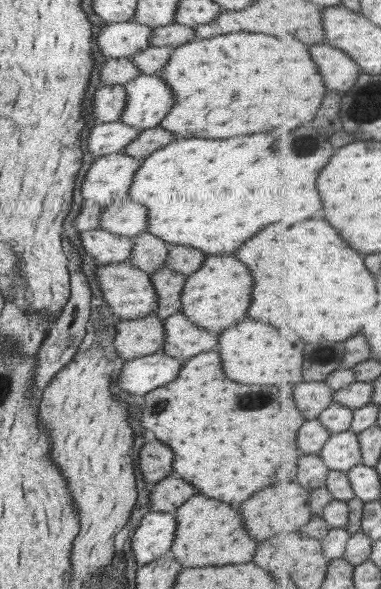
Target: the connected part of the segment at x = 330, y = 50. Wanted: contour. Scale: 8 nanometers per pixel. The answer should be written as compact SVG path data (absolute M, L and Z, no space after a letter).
M328 43L312 45L312 57L320 65L320 73L330 89L346 92L363 74L359 63L349 53Z

